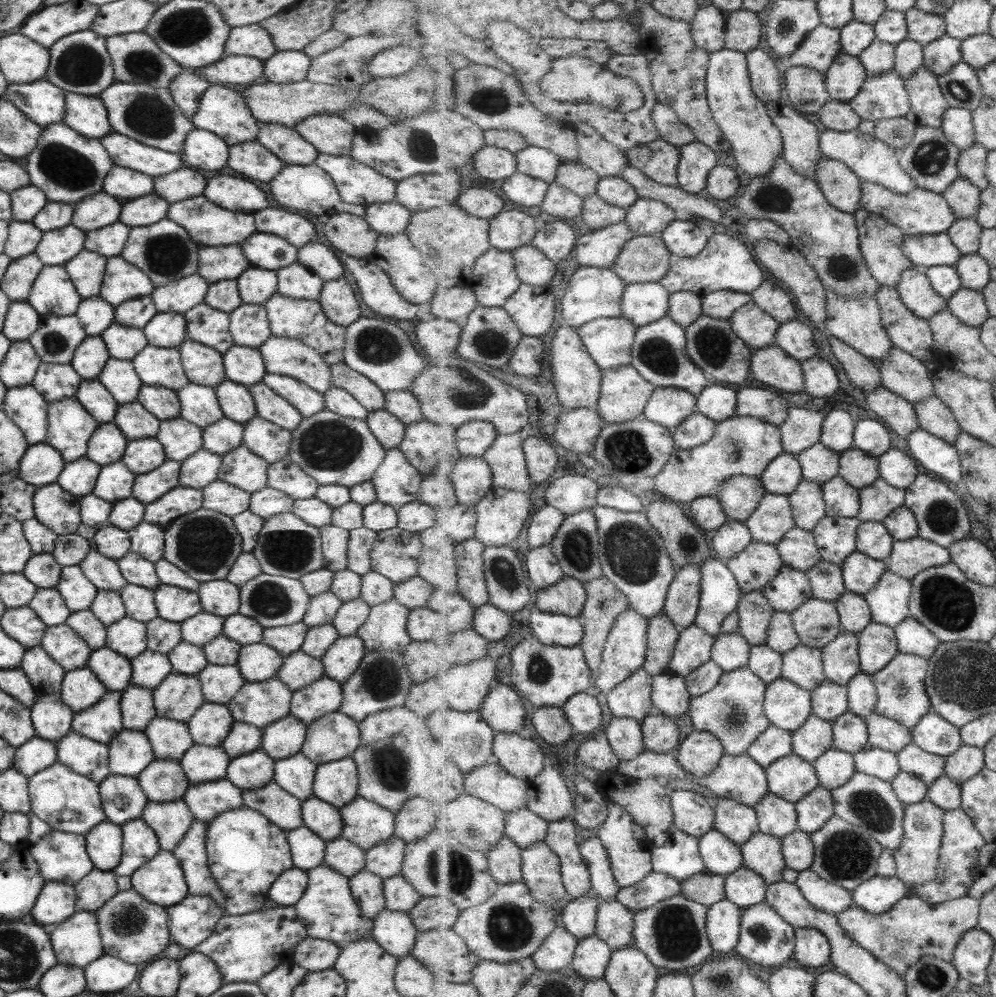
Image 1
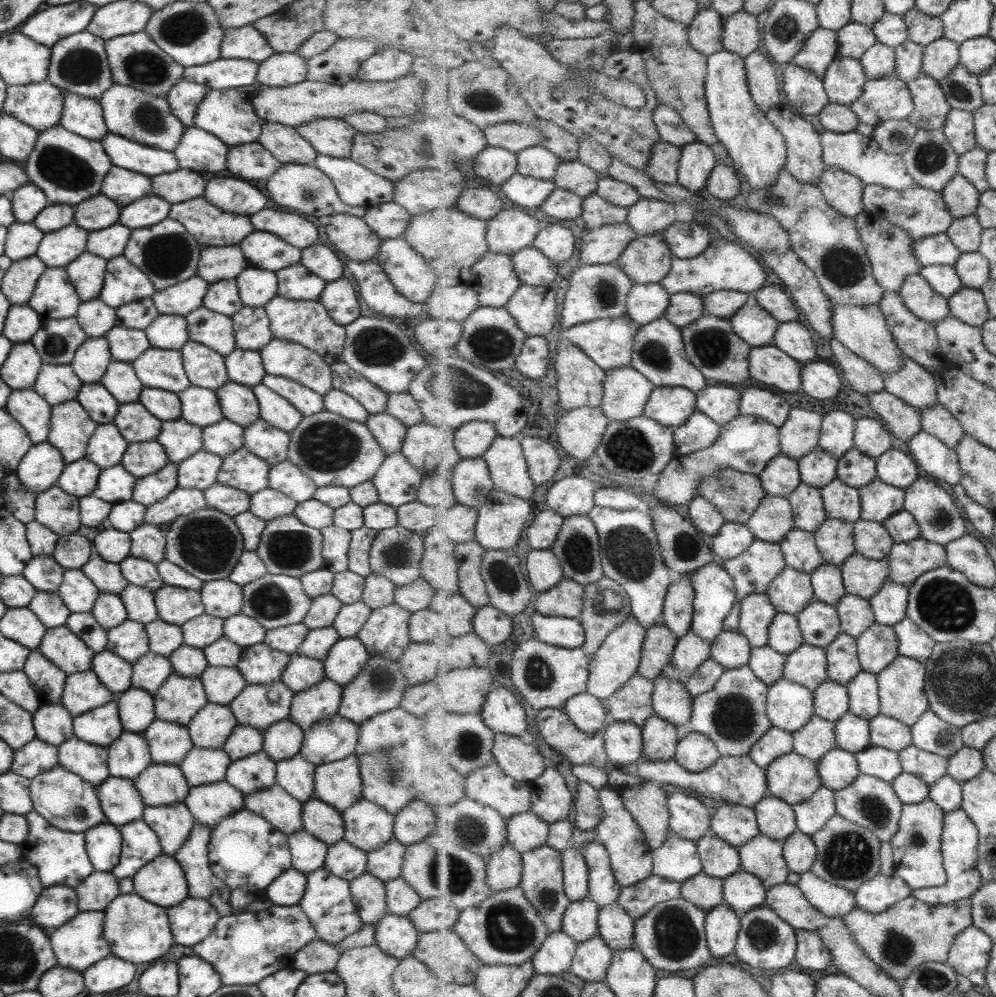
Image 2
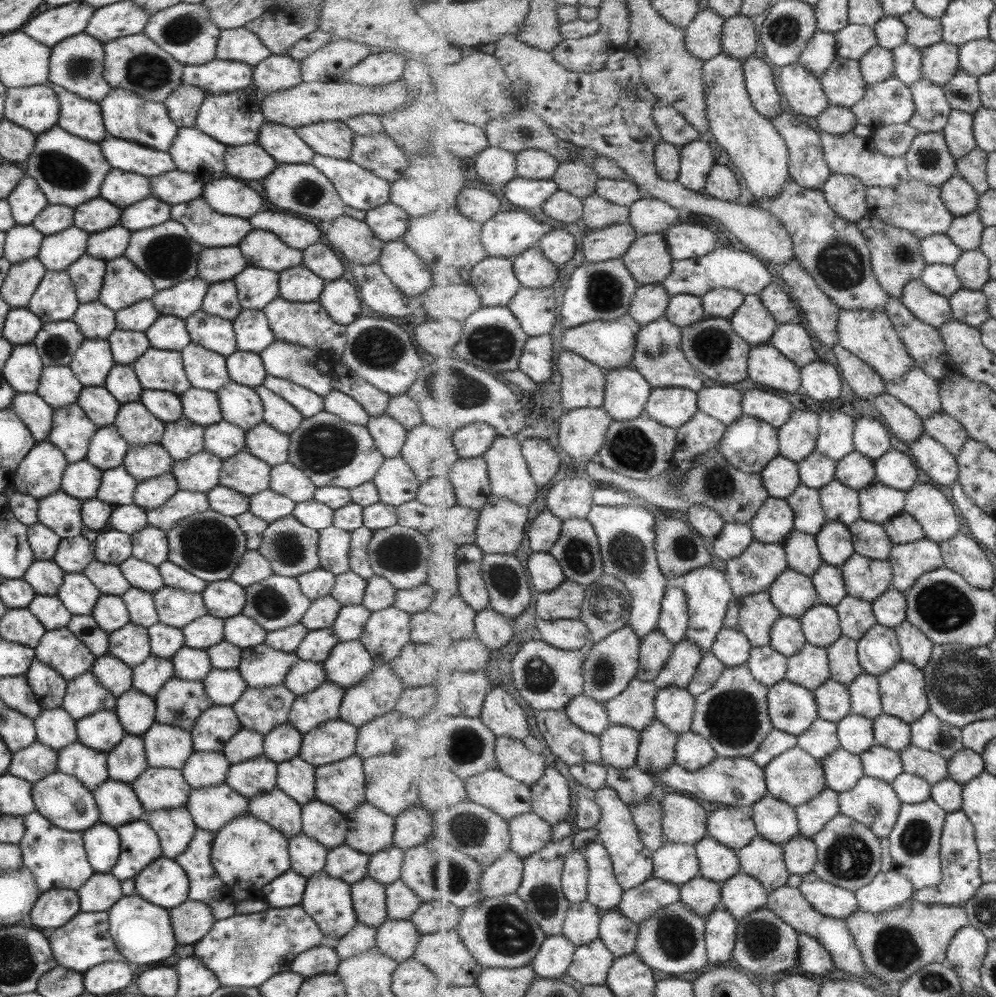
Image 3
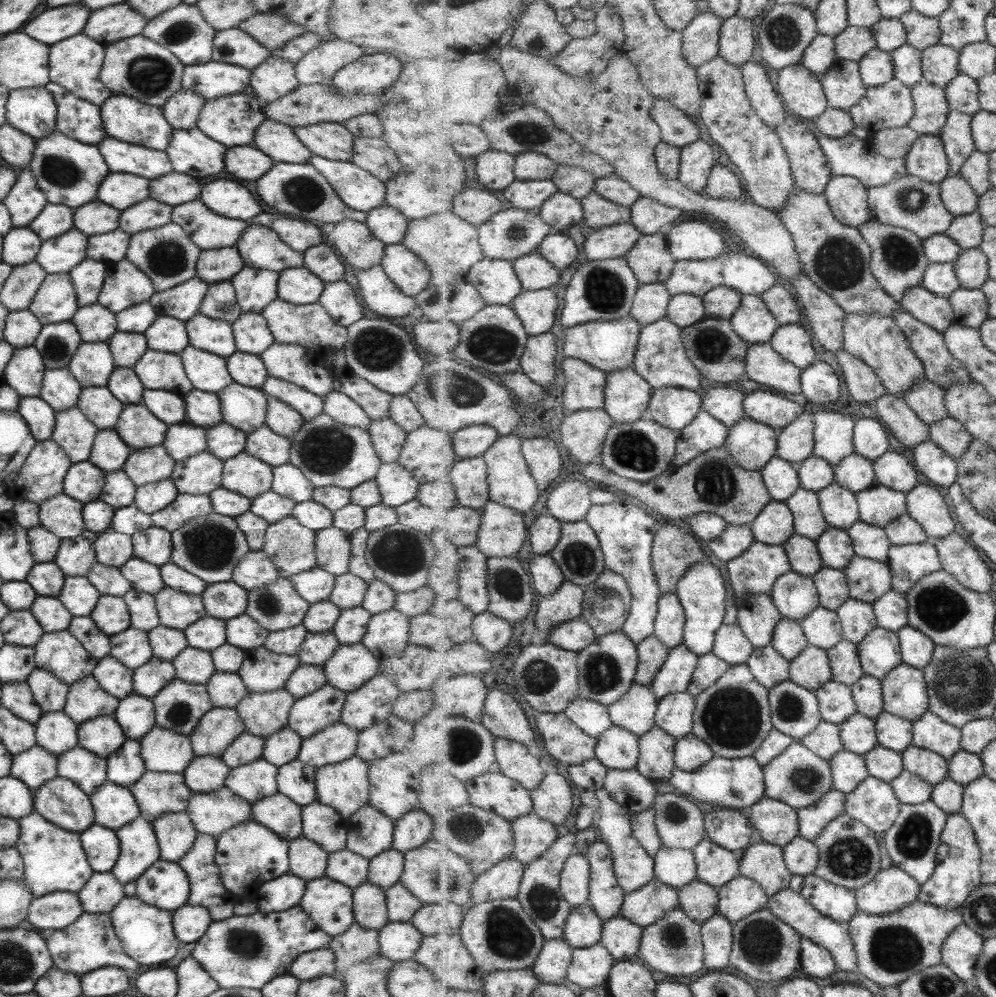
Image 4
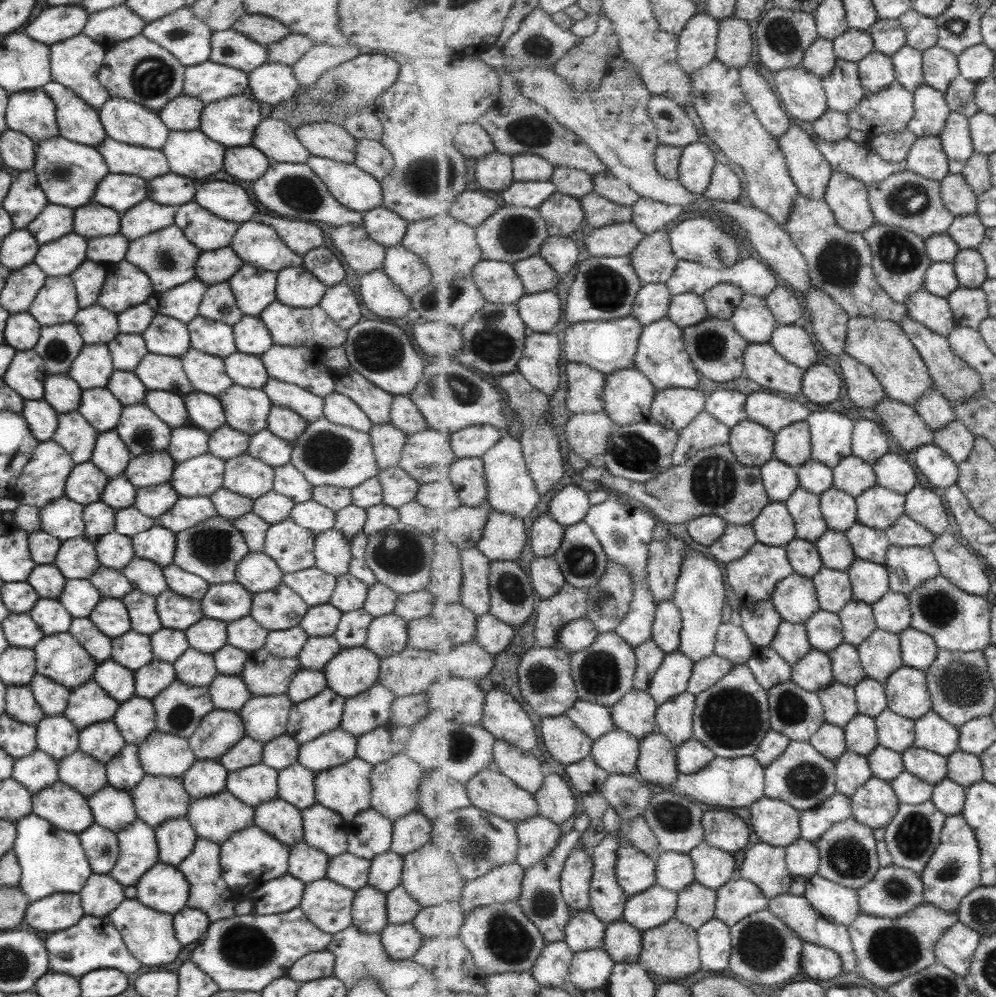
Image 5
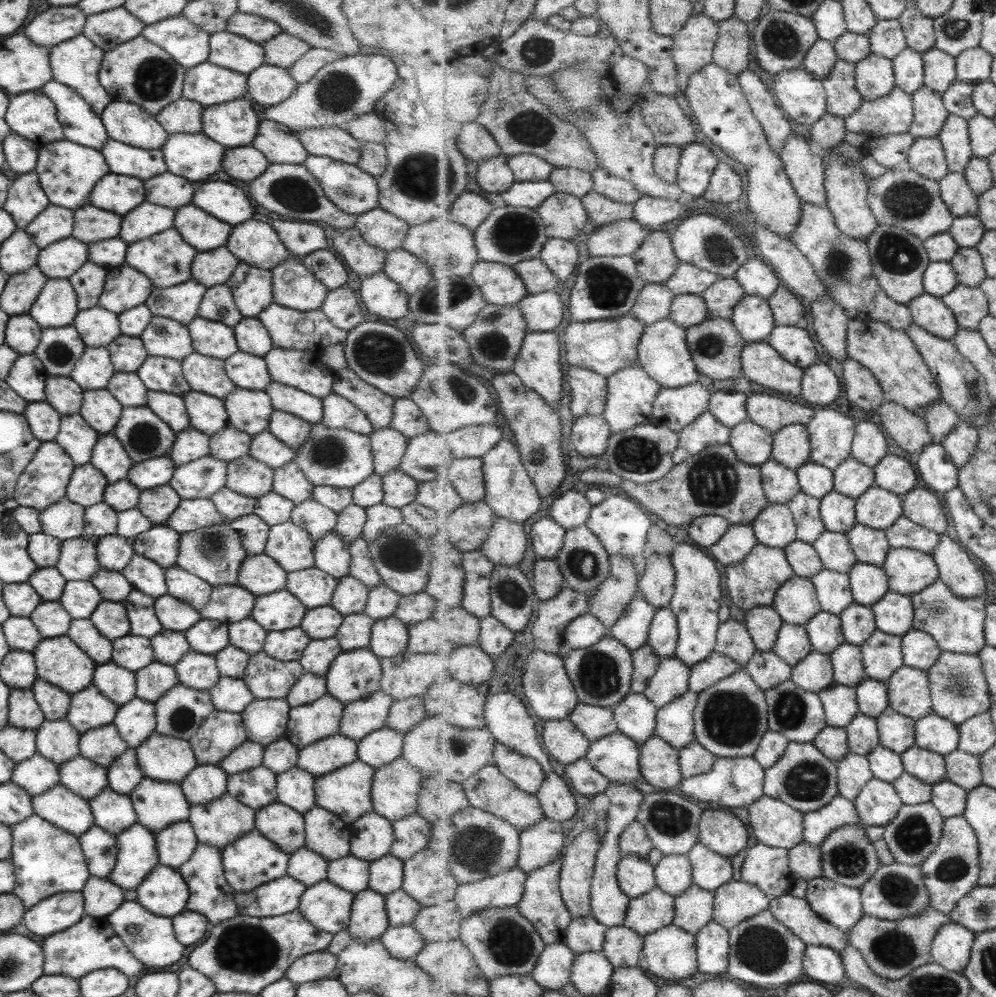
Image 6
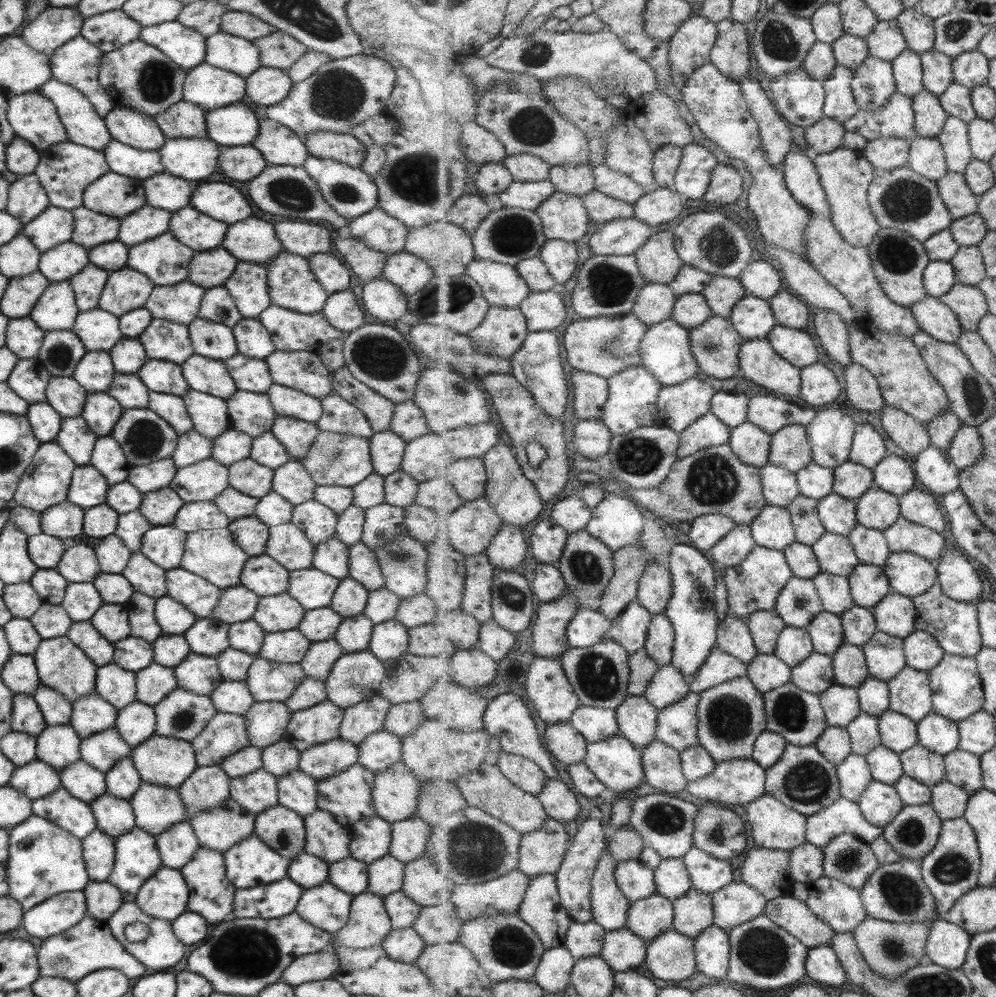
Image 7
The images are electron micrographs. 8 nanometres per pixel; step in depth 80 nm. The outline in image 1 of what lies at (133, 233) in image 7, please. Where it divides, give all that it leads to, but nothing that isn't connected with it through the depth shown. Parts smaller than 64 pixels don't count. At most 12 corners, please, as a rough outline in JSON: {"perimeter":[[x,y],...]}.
{"perimeter":[[155,194],[122,206],[118,221],[129,229],[165,218],[167,202]]}

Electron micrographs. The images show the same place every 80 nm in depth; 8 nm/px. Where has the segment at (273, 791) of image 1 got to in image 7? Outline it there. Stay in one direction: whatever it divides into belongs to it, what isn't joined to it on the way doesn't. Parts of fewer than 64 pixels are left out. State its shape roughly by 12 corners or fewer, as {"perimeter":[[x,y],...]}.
{"perimeter":[[278,804],[253,834],[283,858],[304,852],[303,819]]}

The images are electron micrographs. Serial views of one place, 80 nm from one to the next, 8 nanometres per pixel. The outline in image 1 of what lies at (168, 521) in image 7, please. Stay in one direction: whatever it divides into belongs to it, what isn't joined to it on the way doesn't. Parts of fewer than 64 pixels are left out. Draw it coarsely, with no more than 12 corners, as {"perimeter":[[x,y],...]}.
{"perimeter":[[165,460],[135,475],[131,497],[141,504],[178,486],[180,463]]}

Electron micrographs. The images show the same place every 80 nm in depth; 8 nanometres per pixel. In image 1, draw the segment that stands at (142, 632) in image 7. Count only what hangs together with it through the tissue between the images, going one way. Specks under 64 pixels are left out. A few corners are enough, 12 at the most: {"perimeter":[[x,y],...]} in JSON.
{"perimeter":[[126,583],[118,593],[125,616],[142,623],[158,617],[153,590]]}

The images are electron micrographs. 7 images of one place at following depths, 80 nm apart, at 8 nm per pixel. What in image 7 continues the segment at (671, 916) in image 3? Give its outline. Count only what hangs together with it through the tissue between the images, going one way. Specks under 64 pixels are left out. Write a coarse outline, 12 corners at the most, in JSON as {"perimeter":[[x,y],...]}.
{"perimeter":[[673,929],[648,942],[660,980],[697,973],[696,940]]}

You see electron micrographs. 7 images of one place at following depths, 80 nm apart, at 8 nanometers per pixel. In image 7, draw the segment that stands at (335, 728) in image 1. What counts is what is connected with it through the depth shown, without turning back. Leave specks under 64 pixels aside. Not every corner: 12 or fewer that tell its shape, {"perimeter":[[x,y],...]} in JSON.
{"perimeter":[[339,738],[300,752],[298,770],[323,780],[357,763]]}

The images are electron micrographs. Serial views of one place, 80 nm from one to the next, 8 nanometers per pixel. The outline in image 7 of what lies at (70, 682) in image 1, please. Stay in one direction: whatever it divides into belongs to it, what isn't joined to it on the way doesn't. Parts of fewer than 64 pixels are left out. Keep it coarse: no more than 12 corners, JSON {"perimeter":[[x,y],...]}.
{"perimeter":[[95,692],[71,704],[80,740],[114,728],[118,711]]}

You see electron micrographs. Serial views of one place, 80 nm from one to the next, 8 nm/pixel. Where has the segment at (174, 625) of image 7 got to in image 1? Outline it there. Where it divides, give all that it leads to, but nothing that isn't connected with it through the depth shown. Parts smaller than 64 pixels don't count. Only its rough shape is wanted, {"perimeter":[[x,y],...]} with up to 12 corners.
{"perimeter":[[153,591],[158,617],[180,623],[202,611],[196,592]]}

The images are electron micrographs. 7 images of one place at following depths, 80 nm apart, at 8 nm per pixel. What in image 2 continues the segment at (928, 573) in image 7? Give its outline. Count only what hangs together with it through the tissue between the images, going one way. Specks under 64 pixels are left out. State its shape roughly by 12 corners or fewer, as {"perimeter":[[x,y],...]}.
{"perimeter":[[922,536],[896,542],[890,578],[912,586],[948,564],[946,548]]}

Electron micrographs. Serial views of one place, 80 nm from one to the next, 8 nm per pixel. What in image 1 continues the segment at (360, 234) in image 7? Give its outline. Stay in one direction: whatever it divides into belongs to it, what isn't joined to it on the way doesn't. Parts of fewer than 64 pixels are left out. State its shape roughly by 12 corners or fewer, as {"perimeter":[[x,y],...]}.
{"perimeter":[[394,201],[364,210],[379,235],[405,231],[411,212]]}

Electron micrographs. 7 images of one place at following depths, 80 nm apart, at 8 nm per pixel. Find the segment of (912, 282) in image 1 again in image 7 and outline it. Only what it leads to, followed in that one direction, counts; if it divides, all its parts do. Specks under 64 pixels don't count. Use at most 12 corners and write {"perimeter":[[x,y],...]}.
{"perimeter":[[928,294],[911,309],[922,330],[958,344],[965,328],[944,301]]}

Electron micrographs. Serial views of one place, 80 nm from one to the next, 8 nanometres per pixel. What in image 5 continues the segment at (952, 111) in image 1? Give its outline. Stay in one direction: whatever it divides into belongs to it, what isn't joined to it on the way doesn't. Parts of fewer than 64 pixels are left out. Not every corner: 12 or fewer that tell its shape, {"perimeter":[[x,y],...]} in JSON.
{"perimeter":[[952,112],[939,137],[950,172],[975,154],[970,117]]}

